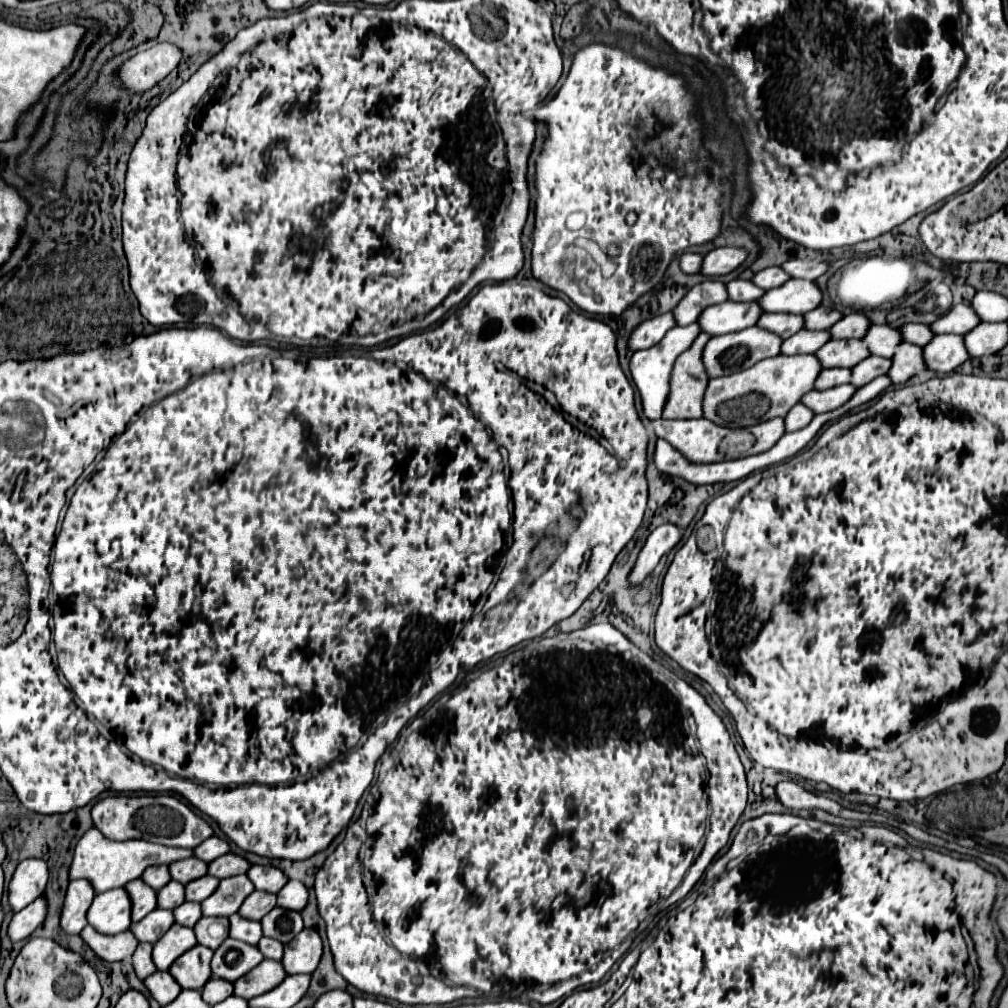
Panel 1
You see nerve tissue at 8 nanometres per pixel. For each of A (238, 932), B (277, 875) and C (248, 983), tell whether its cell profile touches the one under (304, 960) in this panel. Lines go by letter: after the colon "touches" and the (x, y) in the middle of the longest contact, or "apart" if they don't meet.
A: apart
B: apart
C: touches (284, 967)

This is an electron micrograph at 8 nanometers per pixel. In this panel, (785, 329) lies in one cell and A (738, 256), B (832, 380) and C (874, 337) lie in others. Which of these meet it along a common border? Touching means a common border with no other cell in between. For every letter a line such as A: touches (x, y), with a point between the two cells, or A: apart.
A: apart
B: apart
C: apart

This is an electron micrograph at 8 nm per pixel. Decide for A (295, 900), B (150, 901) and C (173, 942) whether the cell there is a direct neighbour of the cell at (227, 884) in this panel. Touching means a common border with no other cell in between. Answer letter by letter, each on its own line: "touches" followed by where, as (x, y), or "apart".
A: apart
B: apart
C: apart

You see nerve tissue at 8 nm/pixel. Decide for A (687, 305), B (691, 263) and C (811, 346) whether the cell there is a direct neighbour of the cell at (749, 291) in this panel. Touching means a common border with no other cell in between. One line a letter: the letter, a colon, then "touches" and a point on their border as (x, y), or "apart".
A: touches (727, 291)
B: apart
C: apart

